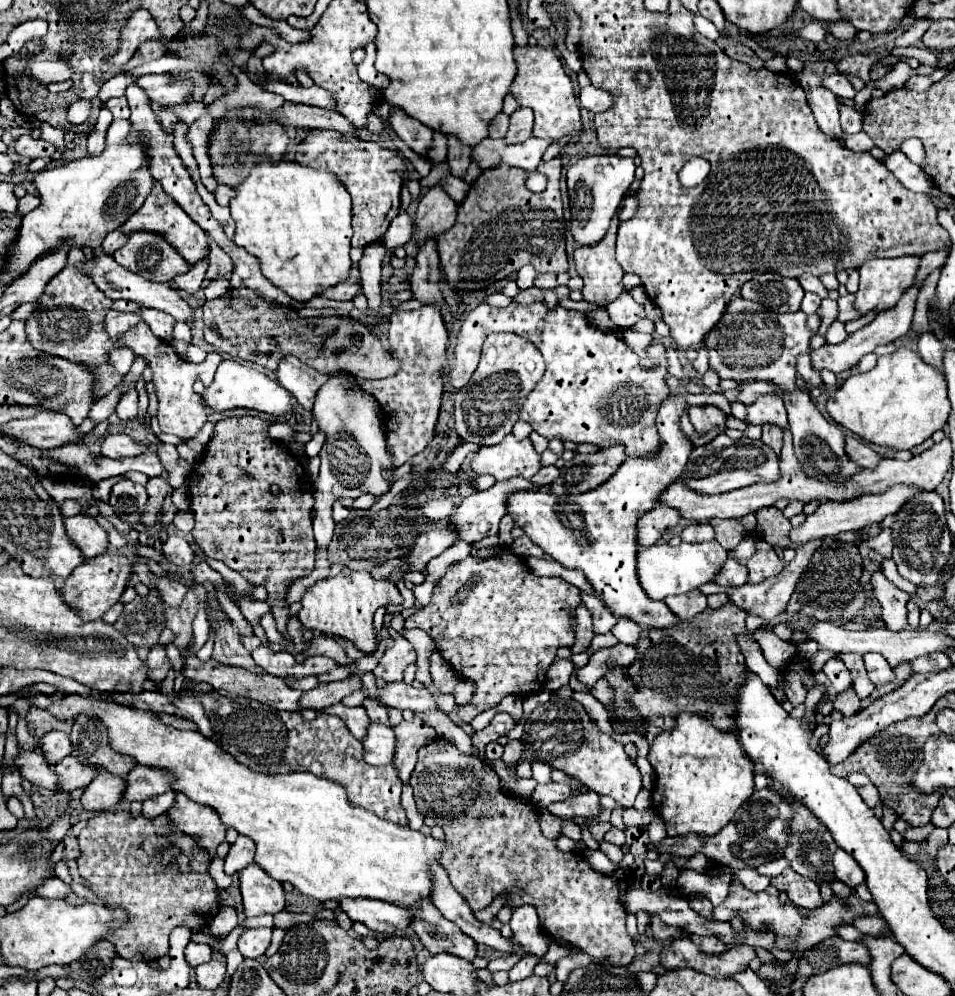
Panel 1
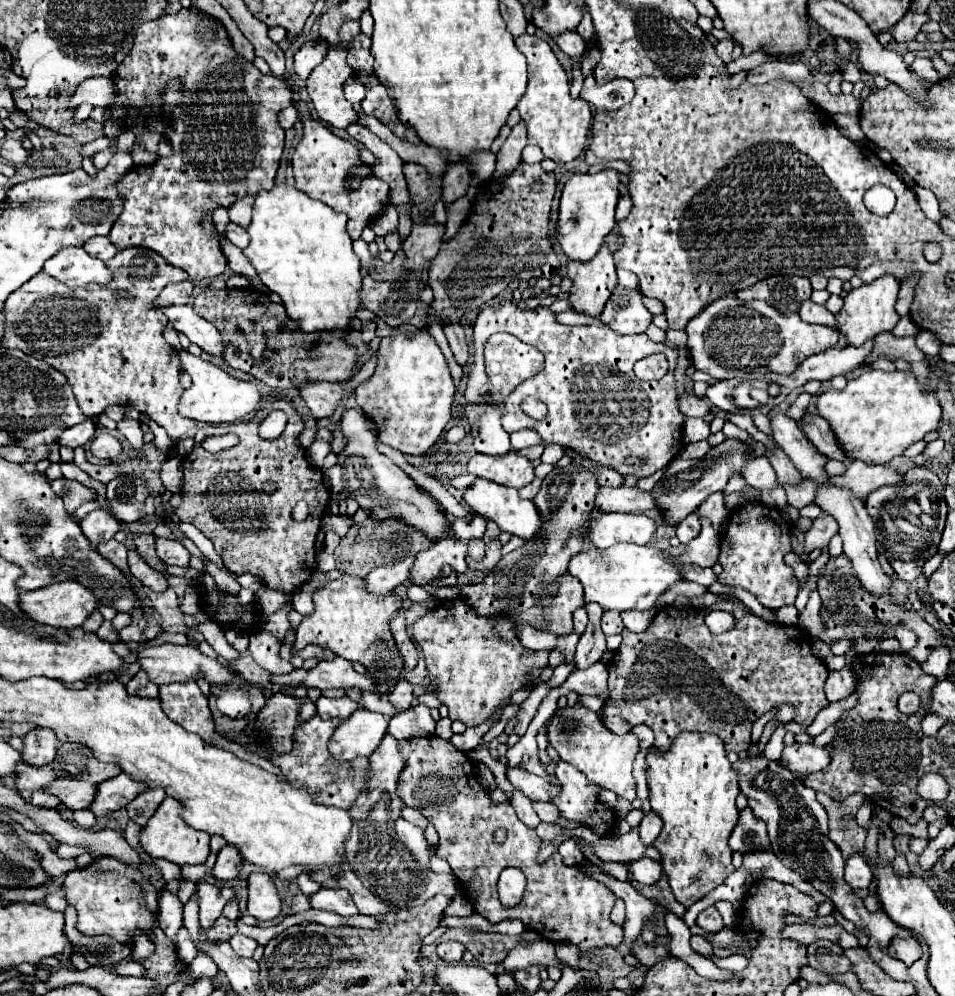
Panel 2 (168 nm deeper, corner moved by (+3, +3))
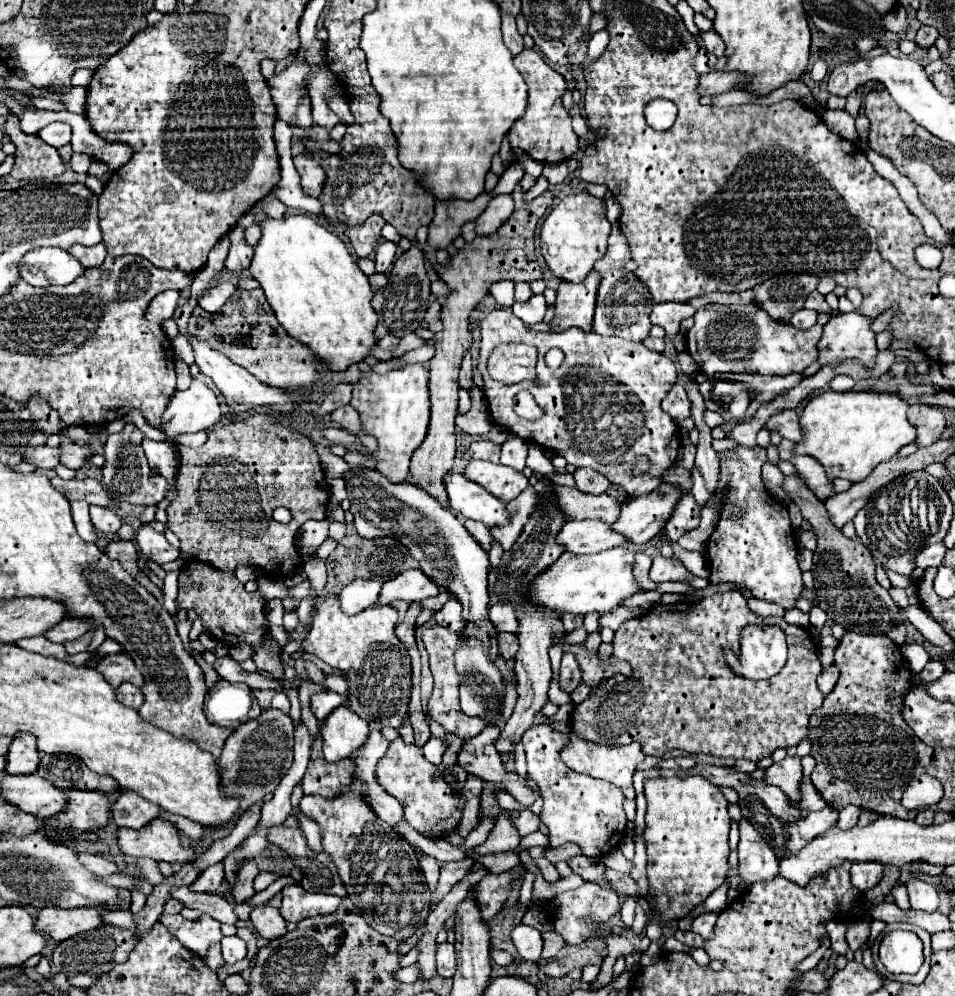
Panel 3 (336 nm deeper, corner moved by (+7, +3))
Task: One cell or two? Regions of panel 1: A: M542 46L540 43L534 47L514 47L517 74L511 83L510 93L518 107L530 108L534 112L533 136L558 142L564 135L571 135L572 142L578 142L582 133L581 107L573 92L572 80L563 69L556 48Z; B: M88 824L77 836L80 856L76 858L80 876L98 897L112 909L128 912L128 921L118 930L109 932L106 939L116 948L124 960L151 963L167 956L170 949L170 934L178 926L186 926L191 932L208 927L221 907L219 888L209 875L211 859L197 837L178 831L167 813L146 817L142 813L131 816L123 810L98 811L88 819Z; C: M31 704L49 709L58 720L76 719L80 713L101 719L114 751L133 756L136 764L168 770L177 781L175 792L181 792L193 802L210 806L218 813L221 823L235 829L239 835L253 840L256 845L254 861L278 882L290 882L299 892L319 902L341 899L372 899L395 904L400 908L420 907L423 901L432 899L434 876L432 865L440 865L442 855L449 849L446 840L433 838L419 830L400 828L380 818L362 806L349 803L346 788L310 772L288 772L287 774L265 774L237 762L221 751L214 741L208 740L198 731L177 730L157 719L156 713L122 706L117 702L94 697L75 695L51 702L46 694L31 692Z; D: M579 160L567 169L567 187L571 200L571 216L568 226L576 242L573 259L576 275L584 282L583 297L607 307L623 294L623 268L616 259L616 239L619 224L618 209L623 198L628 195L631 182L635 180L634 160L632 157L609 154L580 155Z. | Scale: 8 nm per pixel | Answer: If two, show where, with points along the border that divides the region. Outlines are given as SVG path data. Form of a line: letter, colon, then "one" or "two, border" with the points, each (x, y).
A: one
B: one
C: one
D: two, border (616, 216), (610, 221), (608, 230), (595, 243), (576, 246)

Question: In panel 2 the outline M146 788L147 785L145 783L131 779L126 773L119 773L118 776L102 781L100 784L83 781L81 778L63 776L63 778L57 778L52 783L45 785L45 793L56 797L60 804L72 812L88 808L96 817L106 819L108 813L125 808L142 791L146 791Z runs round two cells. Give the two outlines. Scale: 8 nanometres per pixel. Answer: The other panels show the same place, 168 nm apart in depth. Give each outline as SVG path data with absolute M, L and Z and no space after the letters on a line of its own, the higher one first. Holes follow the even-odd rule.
M119 773L118 776L97 784L97 795L87 808L96 817L106 819L108 813L125 808L142 791L146 791L146 788L145 783L131 779L126 773Z
M63 776L45 785L45 793L56 797L70 811L87 809L97 795L97 784L81 778Z

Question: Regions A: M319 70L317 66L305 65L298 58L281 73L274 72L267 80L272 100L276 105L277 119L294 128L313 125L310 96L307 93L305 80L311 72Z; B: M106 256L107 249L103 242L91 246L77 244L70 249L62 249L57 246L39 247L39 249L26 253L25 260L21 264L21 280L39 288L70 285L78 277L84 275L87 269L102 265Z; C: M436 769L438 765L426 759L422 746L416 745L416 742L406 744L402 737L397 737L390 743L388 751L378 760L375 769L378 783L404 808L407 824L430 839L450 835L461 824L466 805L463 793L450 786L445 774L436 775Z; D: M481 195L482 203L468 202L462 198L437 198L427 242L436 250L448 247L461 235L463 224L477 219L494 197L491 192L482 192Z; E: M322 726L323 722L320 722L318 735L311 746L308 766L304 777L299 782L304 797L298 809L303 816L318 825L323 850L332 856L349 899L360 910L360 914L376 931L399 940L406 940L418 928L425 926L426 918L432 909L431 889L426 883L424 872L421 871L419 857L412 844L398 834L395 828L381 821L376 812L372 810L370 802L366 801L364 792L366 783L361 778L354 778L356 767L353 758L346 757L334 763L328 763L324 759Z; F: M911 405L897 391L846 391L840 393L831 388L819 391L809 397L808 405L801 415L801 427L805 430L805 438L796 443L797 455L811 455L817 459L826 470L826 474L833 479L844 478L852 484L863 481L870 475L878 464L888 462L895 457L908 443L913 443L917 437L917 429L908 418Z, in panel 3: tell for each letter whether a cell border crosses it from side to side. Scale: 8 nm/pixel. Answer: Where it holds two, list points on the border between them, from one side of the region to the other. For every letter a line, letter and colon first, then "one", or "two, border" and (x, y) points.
A: one
B: two, border (66, 250), (71, 252), (86, 270)
C: one
D: one
E: two, border (355, 778), (332, 800), (324, 799), (319, 795), (304, 796)
F: one

